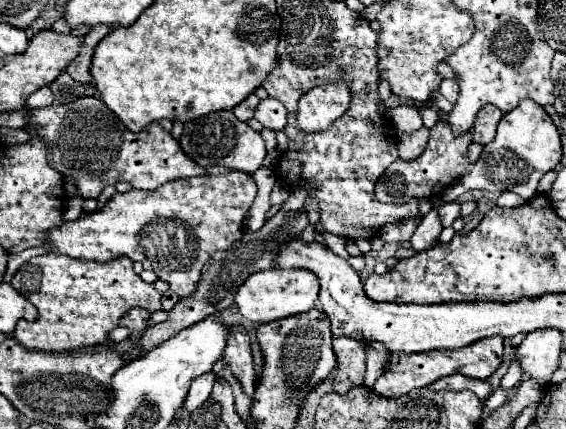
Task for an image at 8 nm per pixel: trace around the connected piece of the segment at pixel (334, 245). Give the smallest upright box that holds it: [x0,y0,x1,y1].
[315,223,350,260]

